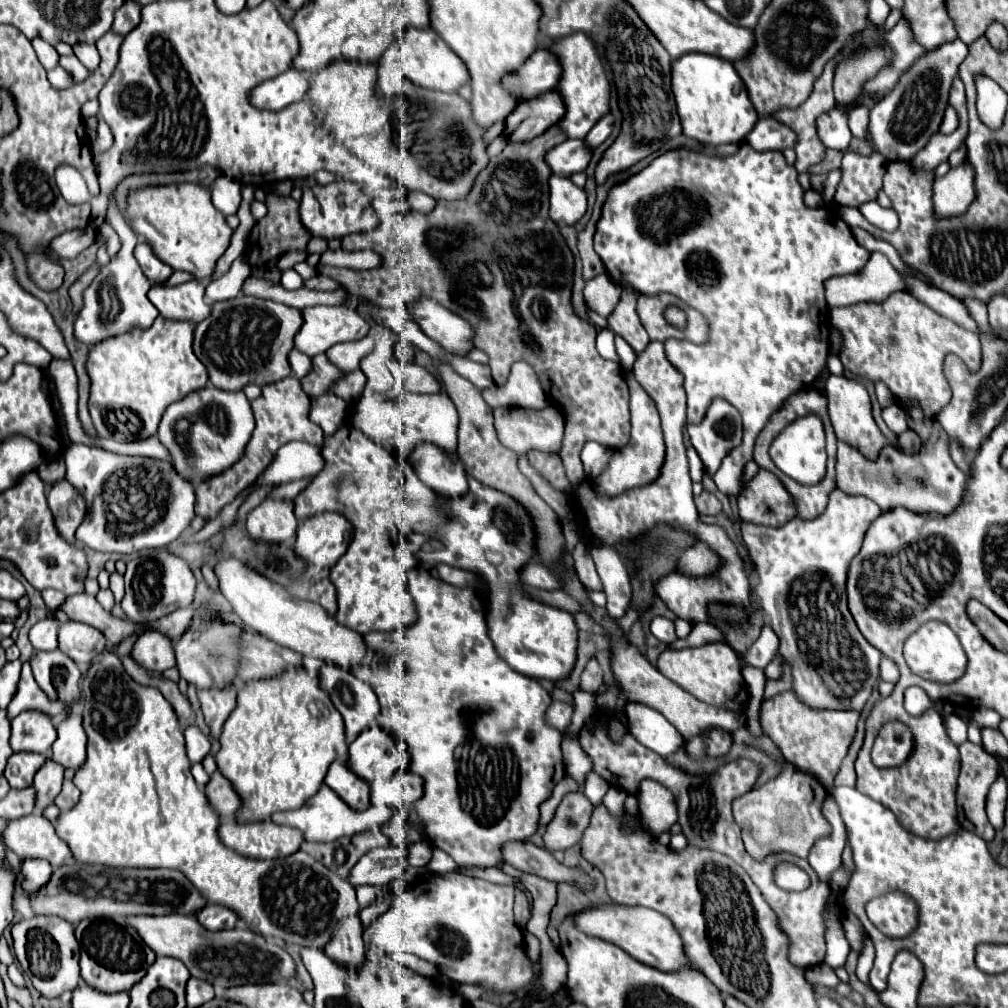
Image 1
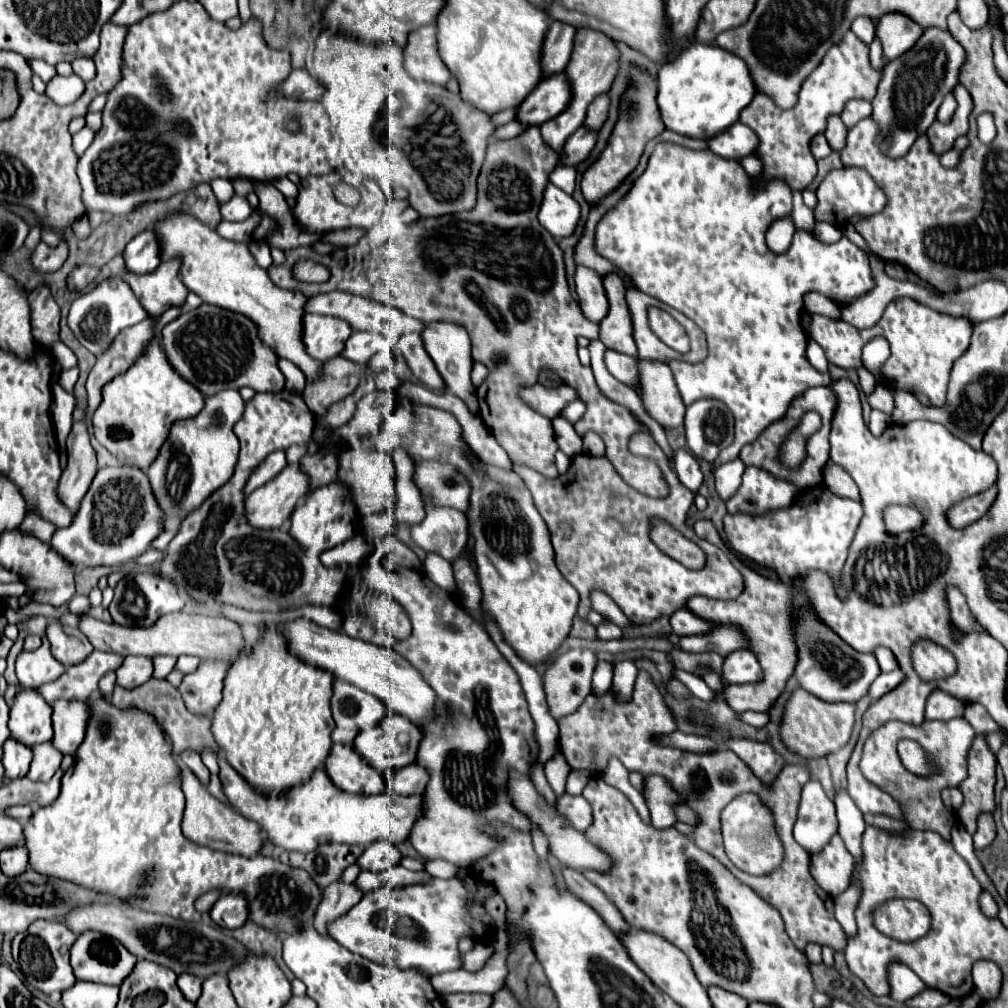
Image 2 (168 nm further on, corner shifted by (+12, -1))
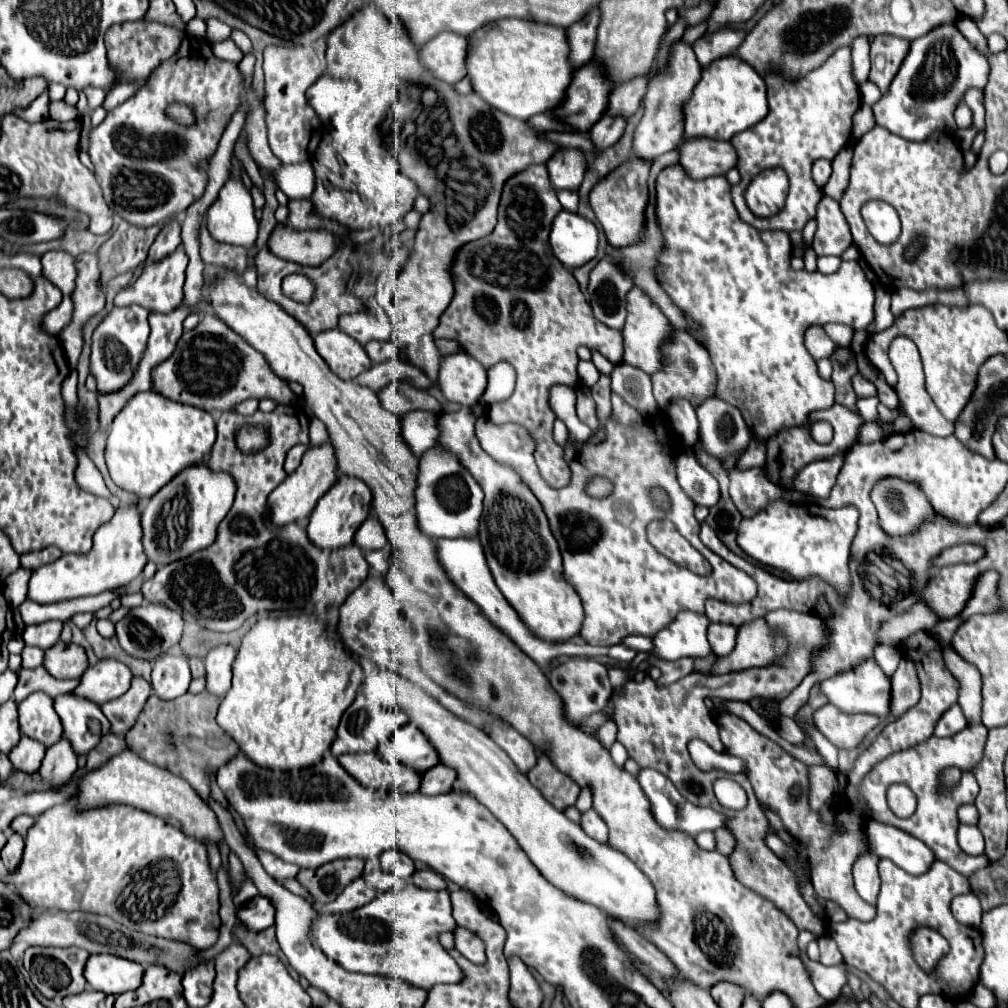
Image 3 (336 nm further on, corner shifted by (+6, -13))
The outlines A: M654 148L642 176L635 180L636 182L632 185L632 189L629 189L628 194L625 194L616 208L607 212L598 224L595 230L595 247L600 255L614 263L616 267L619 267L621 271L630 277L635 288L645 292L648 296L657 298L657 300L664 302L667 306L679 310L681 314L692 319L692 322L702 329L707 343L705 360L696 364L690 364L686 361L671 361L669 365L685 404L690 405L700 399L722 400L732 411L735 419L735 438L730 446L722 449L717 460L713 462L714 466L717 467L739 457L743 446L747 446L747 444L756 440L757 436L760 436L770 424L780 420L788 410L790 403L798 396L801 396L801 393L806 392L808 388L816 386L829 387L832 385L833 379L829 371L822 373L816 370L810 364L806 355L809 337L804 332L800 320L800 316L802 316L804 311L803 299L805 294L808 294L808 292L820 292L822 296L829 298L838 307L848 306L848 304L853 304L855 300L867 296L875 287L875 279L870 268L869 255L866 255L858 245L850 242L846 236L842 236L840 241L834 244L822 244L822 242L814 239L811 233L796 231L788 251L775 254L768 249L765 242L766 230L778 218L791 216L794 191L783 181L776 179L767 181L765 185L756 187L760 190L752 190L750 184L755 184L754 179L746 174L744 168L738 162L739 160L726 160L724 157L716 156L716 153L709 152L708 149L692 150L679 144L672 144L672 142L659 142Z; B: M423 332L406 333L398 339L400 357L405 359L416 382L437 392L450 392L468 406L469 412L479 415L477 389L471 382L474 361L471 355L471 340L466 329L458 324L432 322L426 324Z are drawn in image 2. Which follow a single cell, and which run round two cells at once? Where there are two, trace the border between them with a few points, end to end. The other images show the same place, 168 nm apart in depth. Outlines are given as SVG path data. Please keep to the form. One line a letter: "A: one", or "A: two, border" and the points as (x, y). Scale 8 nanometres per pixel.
A: one
B: two, border (421, 334), (423, 348), (434, 364), (435, 370), (443, 381), (446, 390)

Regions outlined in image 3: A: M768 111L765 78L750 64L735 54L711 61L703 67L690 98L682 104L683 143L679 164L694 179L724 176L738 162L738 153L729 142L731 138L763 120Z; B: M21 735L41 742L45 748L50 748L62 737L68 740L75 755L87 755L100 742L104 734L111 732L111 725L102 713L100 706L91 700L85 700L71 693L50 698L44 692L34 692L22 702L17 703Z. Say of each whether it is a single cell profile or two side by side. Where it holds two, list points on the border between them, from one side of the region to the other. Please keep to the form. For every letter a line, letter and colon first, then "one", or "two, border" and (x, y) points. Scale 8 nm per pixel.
A: two, border (683, 141), (692, 137), (709, 137), (711, 139), (728, 141)
B: two, border (54, 699), (53, 708), (59, 717), (63, 736)

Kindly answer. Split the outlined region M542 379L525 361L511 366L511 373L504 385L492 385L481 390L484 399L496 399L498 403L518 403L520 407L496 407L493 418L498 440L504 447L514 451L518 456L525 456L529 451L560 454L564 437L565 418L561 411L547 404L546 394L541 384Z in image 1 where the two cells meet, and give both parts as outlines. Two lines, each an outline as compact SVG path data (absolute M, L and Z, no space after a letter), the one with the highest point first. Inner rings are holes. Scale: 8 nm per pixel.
M525 361L511 366L511 373L504 385L492 385L481 390L484 399L496 399L498 403L518 403L520 407L543 409L547 405L542 379Z
M547 404L540 410L526 407L496 407L493 410L493 418L498 440L516 455L525 456L533 450L560 454L565 418L554 406Z

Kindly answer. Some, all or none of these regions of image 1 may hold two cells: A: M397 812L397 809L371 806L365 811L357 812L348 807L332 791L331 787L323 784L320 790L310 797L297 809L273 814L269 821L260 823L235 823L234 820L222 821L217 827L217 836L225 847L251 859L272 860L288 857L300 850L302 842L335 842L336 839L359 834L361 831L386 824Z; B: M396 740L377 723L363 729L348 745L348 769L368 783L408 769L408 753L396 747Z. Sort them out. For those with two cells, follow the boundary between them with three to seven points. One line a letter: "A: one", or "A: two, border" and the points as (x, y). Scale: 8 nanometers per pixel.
A: two, border (271, 821), (294, 827), (303, 835), (305, 840)
B: one

